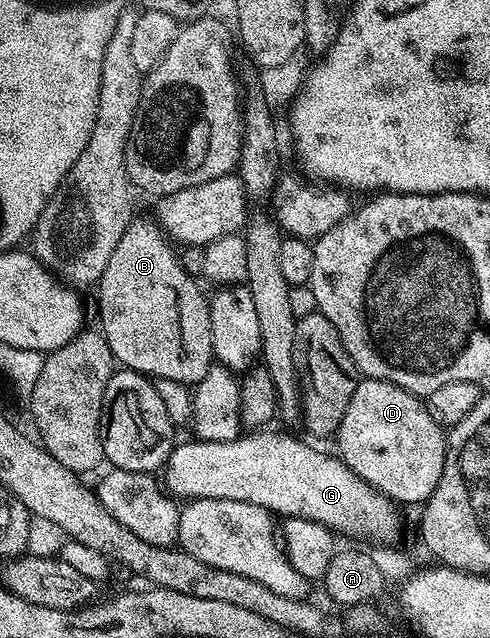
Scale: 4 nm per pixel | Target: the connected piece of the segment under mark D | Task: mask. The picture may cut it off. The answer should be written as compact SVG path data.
M359 379L348 402L348 410L336 433L336 441L338 440L336 452L342 463L347 464L364 482L368 482L399 505L425 505L436 490L446 467L447 433L438 416L430 408L429 412L422 404L425 403L419 397L413 396L408 390L392 382Z

